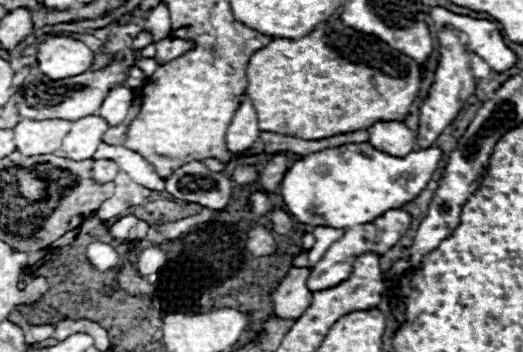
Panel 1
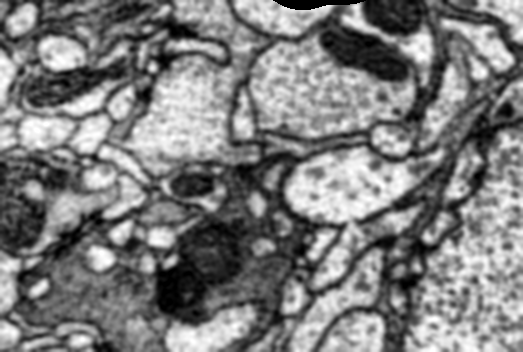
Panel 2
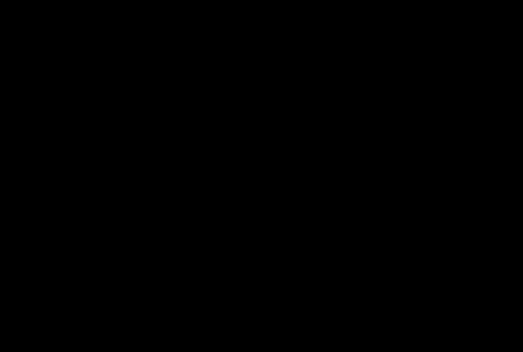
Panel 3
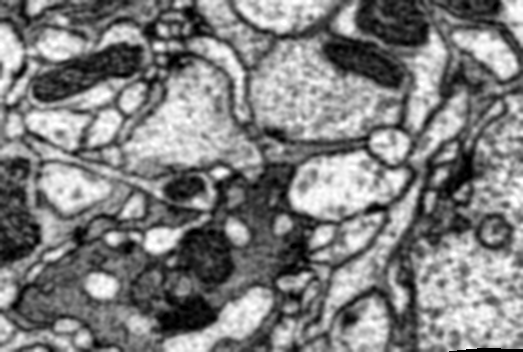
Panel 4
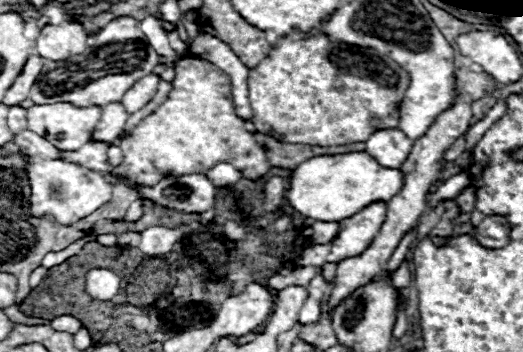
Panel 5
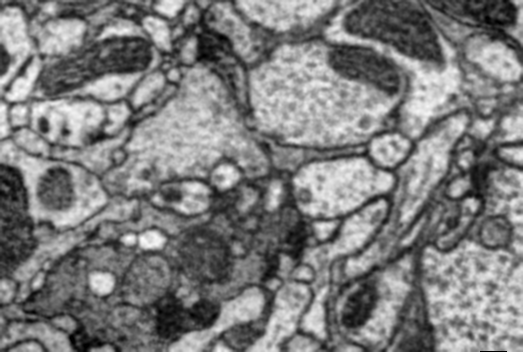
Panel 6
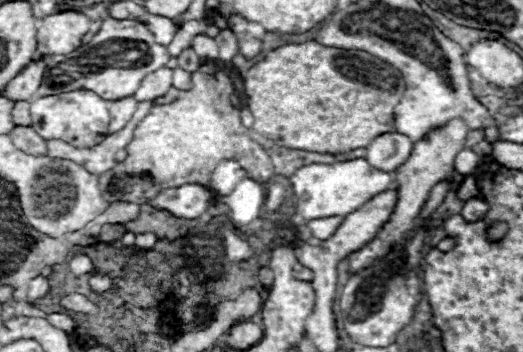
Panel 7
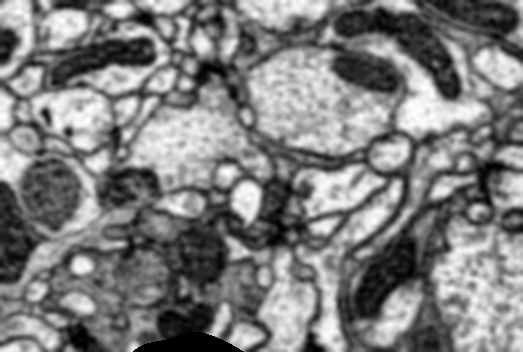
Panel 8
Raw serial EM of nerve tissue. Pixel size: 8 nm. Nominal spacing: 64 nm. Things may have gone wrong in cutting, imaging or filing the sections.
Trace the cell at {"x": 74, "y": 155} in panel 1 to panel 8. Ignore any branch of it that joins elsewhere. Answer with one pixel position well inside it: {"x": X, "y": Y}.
{"x": 125, "y": 109}

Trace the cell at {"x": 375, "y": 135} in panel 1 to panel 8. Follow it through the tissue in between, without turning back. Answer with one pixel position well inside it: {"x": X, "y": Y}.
{"x": 387, "y": 156}

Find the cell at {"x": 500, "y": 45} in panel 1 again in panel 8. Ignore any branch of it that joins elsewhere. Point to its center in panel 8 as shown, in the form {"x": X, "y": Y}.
{"x": 506, "y": 73}

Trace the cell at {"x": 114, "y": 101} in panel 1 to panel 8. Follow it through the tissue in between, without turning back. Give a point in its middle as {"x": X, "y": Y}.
{"x": 164, "y": 81}

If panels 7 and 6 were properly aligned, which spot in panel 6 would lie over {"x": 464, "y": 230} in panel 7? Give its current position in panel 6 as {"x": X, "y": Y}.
{"x": 464, "y": 230}

